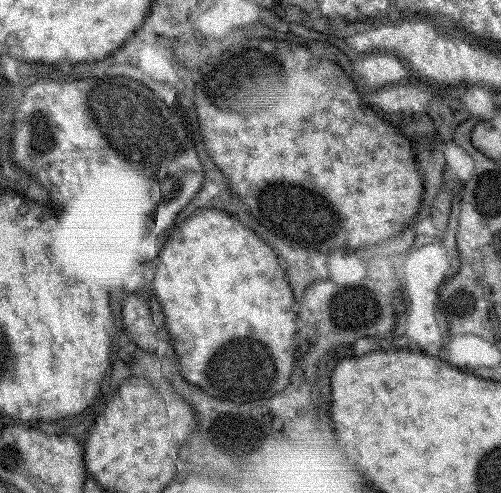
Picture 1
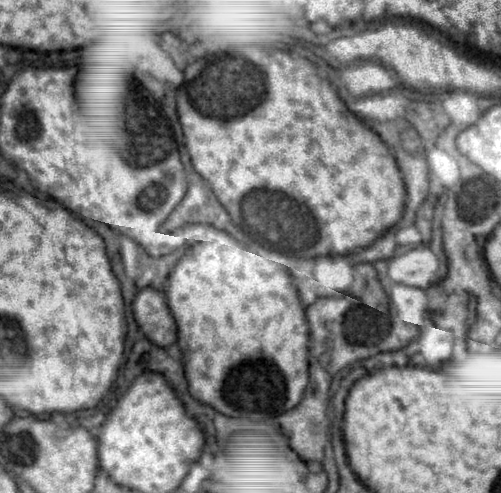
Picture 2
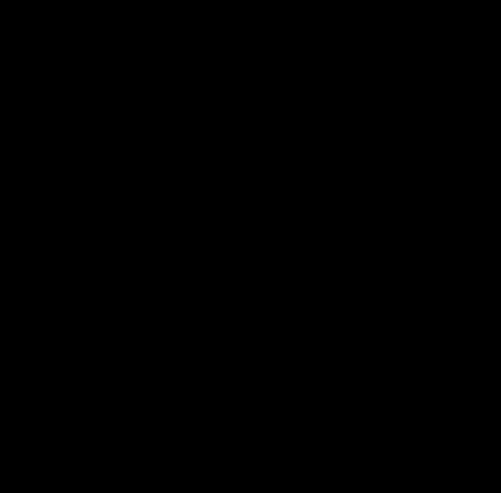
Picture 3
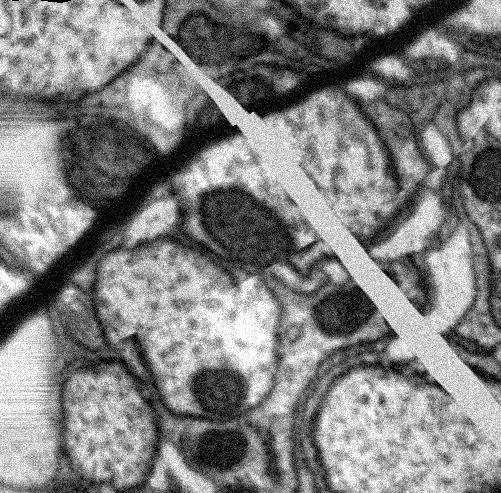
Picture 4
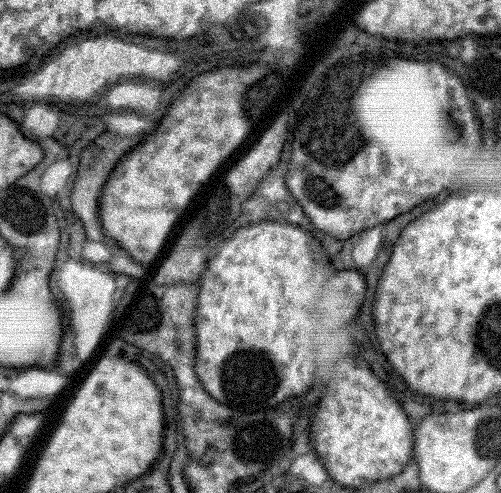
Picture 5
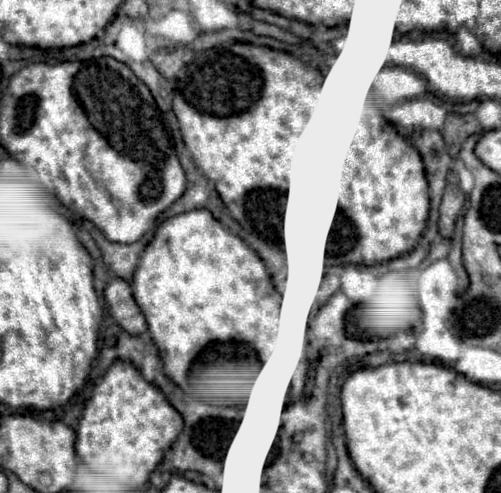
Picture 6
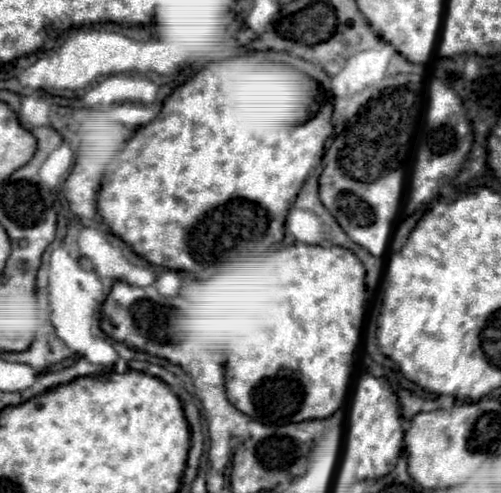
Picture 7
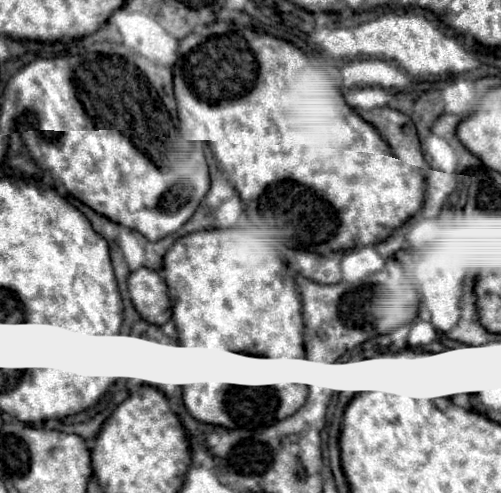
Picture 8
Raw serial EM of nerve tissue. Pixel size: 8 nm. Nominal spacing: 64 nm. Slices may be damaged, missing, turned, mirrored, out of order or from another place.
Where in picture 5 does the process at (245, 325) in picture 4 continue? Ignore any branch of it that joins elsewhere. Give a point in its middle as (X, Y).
(258, 294)

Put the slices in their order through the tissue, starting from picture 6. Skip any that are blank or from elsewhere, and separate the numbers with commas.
6, 1, 2, 5, 8, 7, 4

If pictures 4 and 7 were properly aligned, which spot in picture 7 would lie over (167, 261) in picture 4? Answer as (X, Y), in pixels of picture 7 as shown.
(302, 265)

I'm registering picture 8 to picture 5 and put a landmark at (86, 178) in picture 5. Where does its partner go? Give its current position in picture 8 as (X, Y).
(415, 154)

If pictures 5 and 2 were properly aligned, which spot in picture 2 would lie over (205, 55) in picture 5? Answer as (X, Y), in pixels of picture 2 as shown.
(296, 40)

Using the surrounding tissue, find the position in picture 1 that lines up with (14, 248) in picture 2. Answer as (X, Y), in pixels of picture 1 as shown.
(0, 254)

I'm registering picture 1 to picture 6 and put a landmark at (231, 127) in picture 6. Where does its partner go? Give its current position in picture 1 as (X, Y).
(256, 123)

